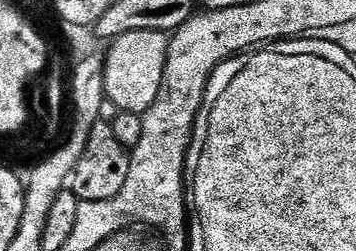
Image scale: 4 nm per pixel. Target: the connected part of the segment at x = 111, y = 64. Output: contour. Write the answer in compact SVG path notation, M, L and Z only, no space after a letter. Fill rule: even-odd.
M162 31L130 32L111 40L105 57L104 93L109 104L133 111L136 117L154 105L162 89L169 36Z

